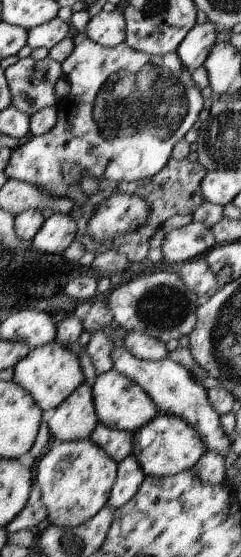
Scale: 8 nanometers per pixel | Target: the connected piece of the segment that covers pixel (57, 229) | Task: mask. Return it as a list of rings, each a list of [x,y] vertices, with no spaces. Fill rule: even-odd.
[[[54,213],[44,221],[30,246],[44,254],[61,254],[75,240],[77,224],[67,213]]]

